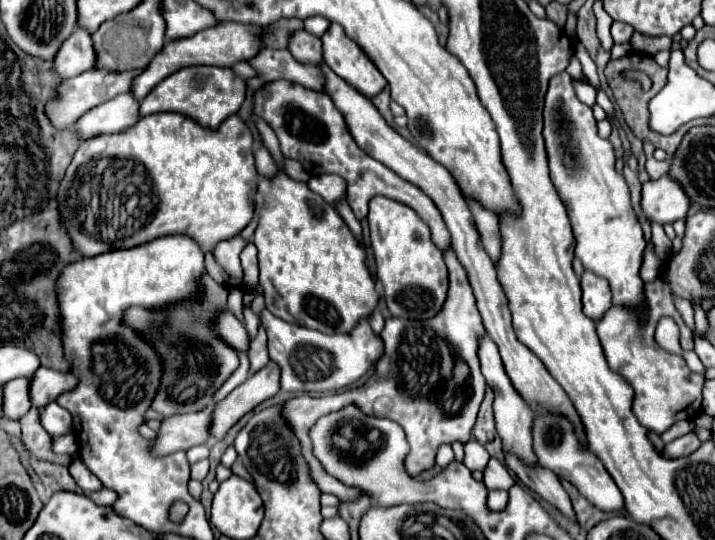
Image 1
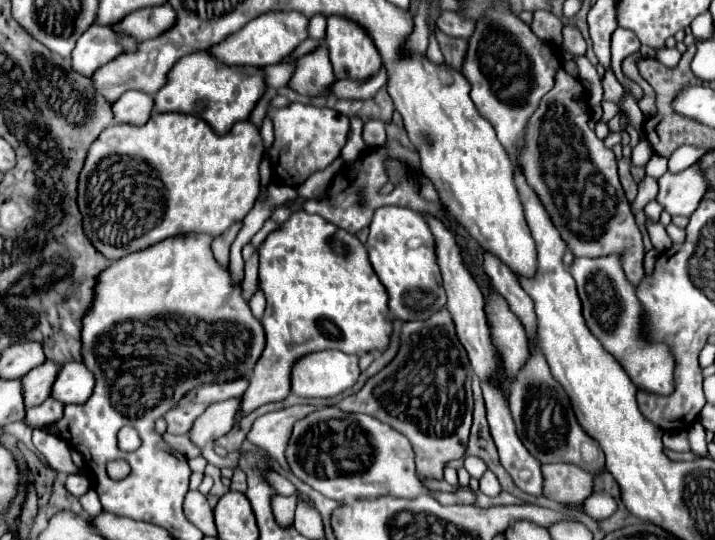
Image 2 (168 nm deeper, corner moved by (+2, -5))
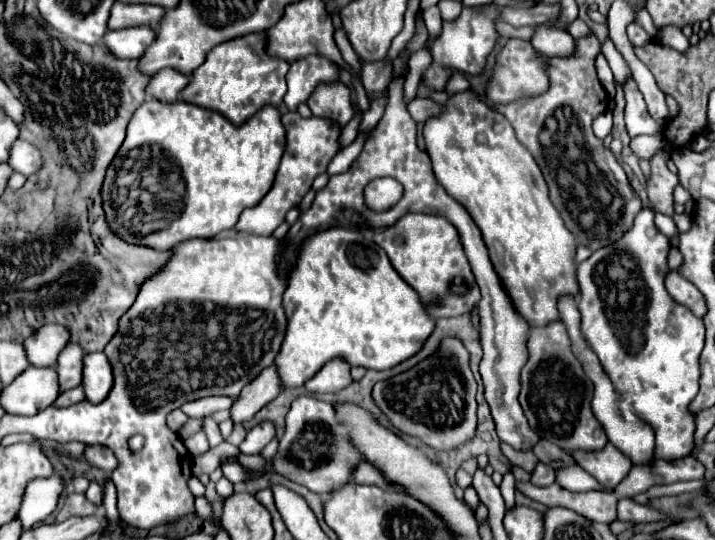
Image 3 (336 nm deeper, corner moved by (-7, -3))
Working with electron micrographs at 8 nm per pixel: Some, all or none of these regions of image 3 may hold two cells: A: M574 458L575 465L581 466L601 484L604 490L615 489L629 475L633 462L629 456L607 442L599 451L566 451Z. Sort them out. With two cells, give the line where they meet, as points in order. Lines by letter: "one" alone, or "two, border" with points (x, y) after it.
A: one

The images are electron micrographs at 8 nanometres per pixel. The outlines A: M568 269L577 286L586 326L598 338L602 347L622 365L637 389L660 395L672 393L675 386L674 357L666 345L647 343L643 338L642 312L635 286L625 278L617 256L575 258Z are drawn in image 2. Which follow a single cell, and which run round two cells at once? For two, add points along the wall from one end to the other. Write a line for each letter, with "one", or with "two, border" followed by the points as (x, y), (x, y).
A: one

